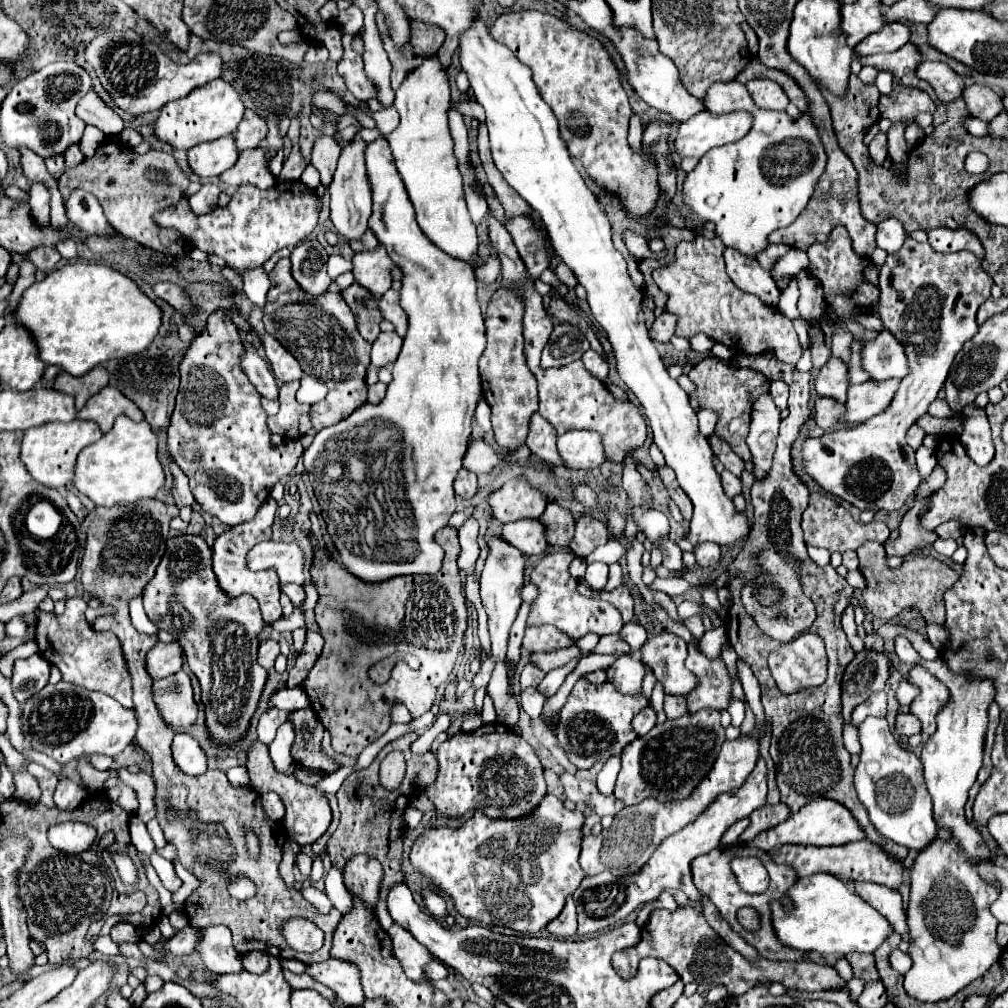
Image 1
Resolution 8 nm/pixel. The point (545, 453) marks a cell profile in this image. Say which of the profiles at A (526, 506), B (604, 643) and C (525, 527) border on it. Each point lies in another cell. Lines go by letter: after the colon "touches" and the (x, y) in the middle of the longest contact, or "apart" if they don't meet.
A: apart
B: apart
C: apart

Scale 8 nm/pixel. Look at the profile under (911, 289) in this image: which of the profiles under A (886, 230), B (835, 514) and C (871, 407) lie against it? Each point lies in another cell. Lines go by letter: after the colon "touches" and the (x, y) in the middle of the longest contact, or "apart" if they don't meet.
A: touches (900, 247)
B: touches (827, 494)
C: touches (886, 405)

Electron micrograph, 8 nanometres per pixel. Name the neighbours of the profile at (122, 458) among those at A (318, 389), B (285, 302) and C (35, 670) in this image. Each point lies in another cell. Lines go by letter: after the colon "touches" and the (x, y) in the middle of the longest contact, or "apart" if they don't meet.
A: apart
B: apart
C: apart

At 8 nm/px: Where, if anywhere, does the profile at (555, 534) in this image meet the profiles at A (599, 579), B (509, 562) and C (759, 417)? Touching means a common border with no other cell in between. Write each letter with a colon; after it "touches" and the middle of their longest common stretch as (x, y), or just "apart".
A: apart
B: apart
C: apart

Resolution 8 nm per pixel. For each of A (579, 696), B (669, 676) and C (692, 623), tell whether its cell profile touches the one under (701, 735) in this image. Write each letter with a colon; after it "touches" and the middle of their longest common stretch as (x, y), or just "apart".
A: touches (628, 744)
B: apart
C: touches (702, 709)

